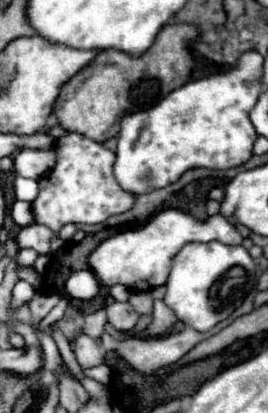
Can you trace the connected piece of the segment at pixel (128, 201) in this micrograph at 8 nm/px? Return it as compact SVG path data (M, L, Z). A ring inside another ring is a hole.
M65 134L55 146L55 166L39 178L39 196L33 202L33 216L37 224L51 228L53 238L65 224L99 224L113 214L123 214L135 204L135 194L123 190L115 176L115 152L83 134ZM61 144L61 154L59 154Z

